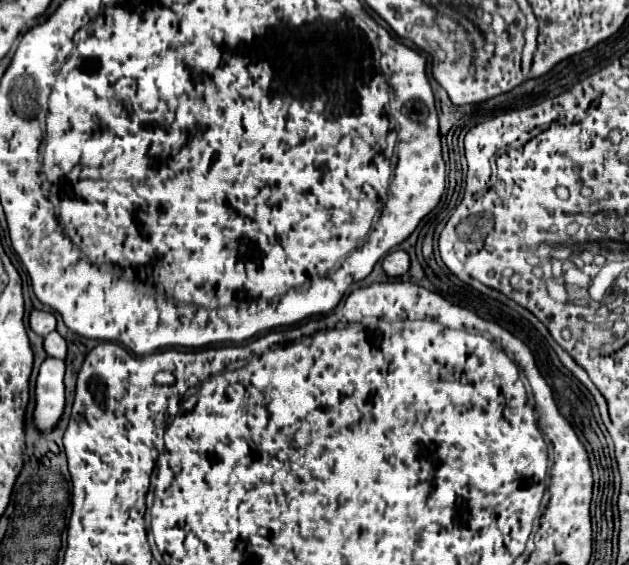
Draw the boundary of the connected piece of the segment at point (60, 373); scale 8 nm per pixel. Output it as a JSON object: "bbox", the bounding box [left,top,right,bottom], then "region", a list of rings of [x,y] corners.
{"bbox":[34,357,64,431],"region":[[[46,357],[36,379],[34,423],[40,431],[50,431],[64,411],[64,371],[62,359]]]}

